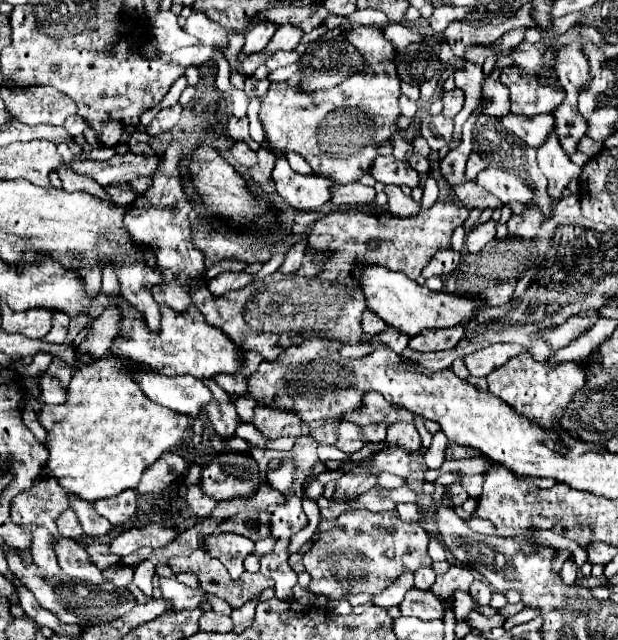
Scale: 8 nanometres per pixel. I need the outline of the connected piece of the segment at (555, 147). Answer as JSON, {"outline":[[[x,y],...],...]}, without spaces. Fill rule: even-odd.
{"outline":[[[551,133],[547,137],[547,141],[537,149],[537,159],[539,159],[539,167],[541,167],[543,175],[549,181],[547,193],[553,199],[553,203],[551,203],[551,215],[553,215],[557,203],[561,201],[561,195],[563,195],[567,183],[571,179],[579,177],[581,169],[565,155],[555,133]]]}

